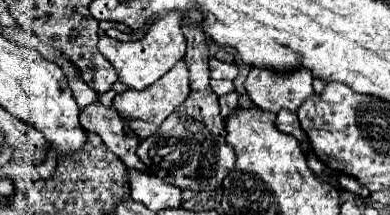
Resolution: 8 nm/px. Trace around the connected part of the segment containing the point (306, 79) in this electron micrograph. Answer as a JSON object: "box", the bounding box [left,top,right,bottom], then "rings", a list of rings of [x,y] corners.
{"box":[245,68,313,112],"rings":[[[251,68],[245,88],[255,106],[267,112],[291,110],[295,112],[309,94],[313,94],[313,74],[297,70],[291,74],[273,74],[269,70]]]}

